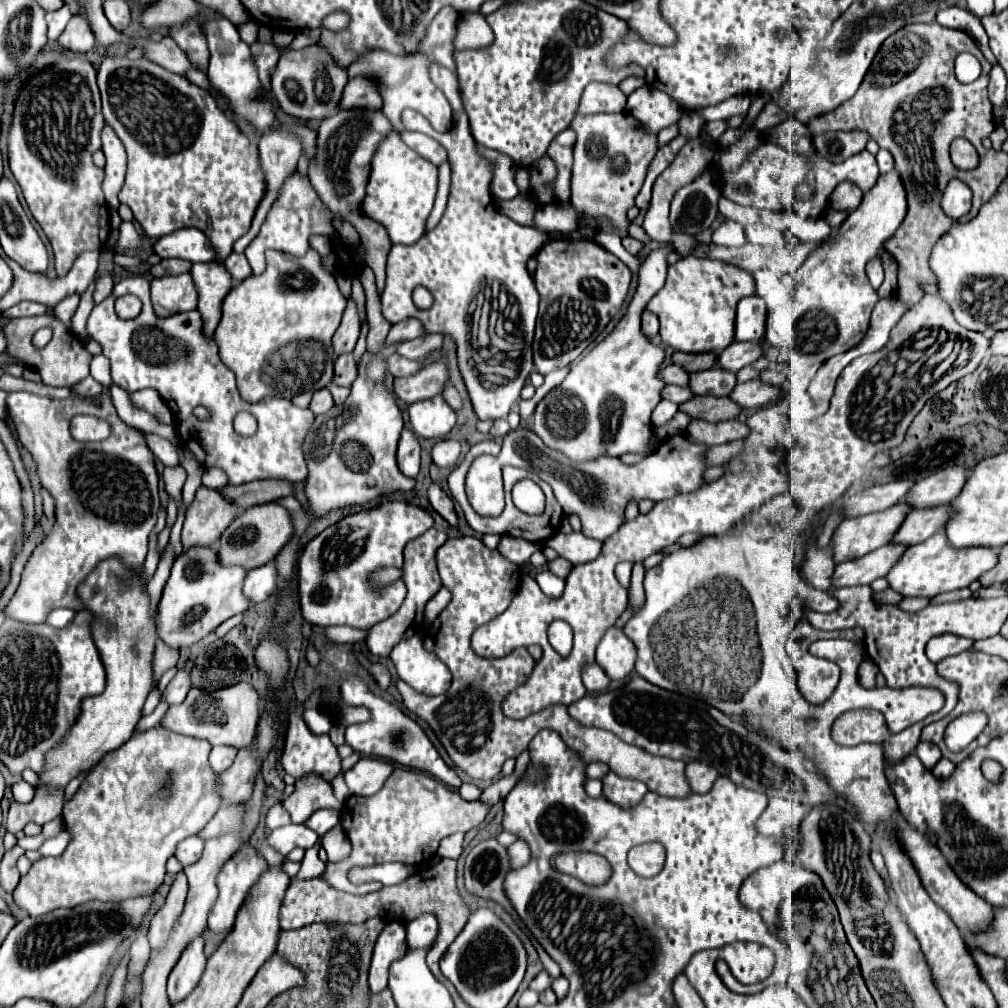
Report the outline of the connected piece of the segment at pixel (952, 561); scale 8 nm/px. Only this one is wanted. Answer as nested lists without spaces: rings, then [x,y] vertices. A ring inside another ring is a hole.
[[[937,532],[921,544],[909,546],[903,558],[893,566],[887,576],[891,588],[903,596],[927,596],[933,598],[941,592],[967,588],[973,580],[977,580],[983,572],[991,570],[997,564],[997,550],[973,546],[973,548],[953,548],[947,542],[945,532]]]

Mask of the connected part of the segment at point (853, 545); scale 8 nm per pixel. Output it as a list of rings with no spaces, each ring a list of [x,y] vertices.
[[[899,502],[899,504],[895,504],[895,506],[891,506],[891,508],[883,510],[883,512],[873,512],[873,514],[863,514],[863,516],[855,516],[855,518],[843,520],[839,524],[839,528],[835,530],[833,540],[831,540],[835,562],[841,564],[841,562],[847,562],[847,560],[853,560],[853,558],[861,558],[867,552],[889,544],[911,510],[913,508],[907,502]]]

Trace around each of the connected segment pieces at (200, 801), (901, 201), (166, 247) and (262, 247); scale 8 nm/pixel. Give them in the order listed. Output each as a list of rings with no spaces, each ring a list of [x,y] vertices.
[[[155,726],[143,734],[133,734],[129,742],[125,742],[121,748],[109,752],[95,768],[93,772],[89,772],[89,776],[85,778],[85,782],[79,786],[79,790],[75,792],[75,796],[65,804],[63,808],[63,816],[65,816],[65,822],[69,826],[69,830],[73,830],[73,842],[69,844],[69,848],[65,850],[65,854],[57,856],[57,858],[39,858],[37,862],[33,862],[31,870],[21,876],[21,882],[19,886],[13,890],[13,902],[25,910],[29,916],[41,916],[41,914],[47,914],[47,912],[53,912],[57,908],[73,908],[73,906],[79,906],[81,902],[89,902],[89,900],[113,900],[113,902],[119,902],[119,898],[131,898],[131,896],[137,896],[137,894],[153,894],[161,884],[163,884],[163,878],[165,878],[165,864],[171,856],[175,856],[175,850],[177,850],[177,844],[181,840],[185,840],[187,836],[193,836],[193,834],[199,834],[207,822],[215,816],[215,812],[219,810],[219,798],[215,794],[215,780],[217,780],[217,774],[211,770],[209,762],[207,762],[207,756],[209,756],[209,742],[205,740],[199,740],[199,738],[191,738],[191,736],[181,736],[181,734],[173,734],[171,730],[161,730],[161,726]]]
[[[895,170],[881,174],[877,184],[863,194],[859,208],[853,210],[845,218],[845,222],[839,226],[839,232],[831,234],[815,252],[811,252],[809,258],[801,264],[801,268],[793,274],[793,280],[795,280],[793,292],[789,296],[781,294],[781,296],[769,298],[771,302],[767,306],[765,340],[771,346],[779,346],[783,350],[799,350],[799,352],[819,352],[835,344],[833,354],[837,354],[857,346],[869,328],[871,310],[879,300],[877,292],[869,286],[869,280],[865,276],[865,266],[869,260],[873,260],[879,254],[885,242],[897,232],[897,228],[905,218],[905,212],[907,212],[907,202],[905,202],[905,190],[901,186],[899,174]]]
[[[181,228],[159,238],[155,252],[161,258],[181,258],[189,262],[213,262],[217,256],[209,238],[197,228]]]
[[[297,172],[289,176],[289,182],[285,182],[285,190],[281,190],[281,198],[277,200],[277,206],[269,212],[269,218],[265,220],[265,226],[261,226],[261,234],[249,244],[249,250],[245,250],[245,256],[253,268],[253,274],[261,274],[265,270],[265,250],[281,250],[293,256],[301,256],[309,250],[309,236],[311,234],[323,234],[329,236],[333,232],[331,218],[337,216],[329,212],[321,200],[317,198],[315,190],[311,188],[307,178],[301,178]]]

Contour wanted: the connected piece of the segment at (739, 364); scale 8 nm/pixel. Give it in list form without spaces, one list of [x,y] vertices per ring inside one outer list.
[[[733,342],[729,348],[721,352],[721,362],[717,362],[717,366],[739,372],[743,366],[753,364],[761,356],[763,356],[763,350],[759,342]]]

